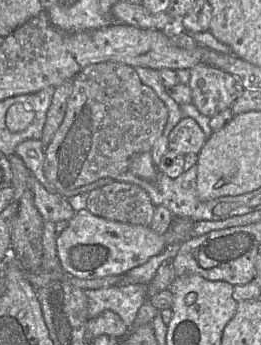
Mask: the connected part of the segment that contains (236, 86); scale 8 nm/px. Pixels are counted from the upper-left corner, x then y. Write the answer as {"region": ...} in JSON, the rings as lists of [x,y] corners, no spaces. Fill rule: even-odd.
{"region":[[[206,63],[190,69],[192,104],[209,118],[230,108],[245,89],[233,75]]]}

